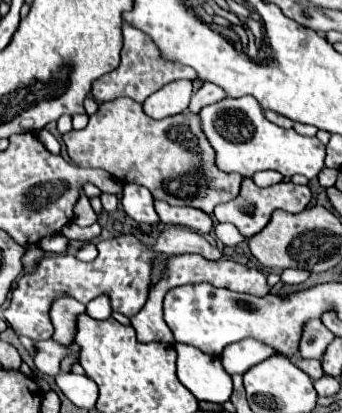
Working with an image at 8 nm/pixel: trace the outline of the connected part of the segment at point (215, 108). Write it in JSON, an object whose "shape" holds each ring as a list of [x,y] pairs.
{"shape":[[[253,97],[221,99],[199,111],[201,129],[215,149],[215,163],[225,173],[239,173],[241,177],[251,177],[257,171],[273,169],[291,177],[295,173],[307,179],[317,177],[323,169],[325,145],[317,137],[303,137],[293,129],[283,129],[265,119],[263,109]]]}

